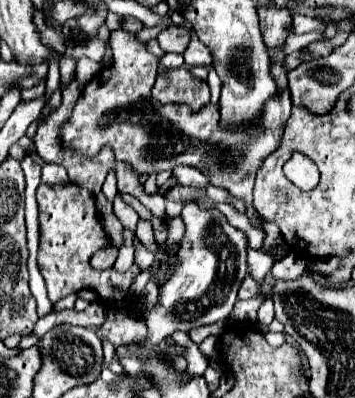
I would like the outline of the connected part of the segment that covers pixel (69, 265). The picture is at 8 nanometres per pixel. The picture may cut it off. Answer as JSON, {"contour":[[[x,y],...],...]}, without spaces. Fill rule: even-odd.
{"contour":[[[41,183],[37,187],[37,205],[39,205],[39,225],[41,225],[39,269],[41,269],[41,275],[43,275],[45,283],[47,283],[47,291],[49,291],[51,303],[57,303],[68,294],[75,293],[81,289],[93,289],[99,295],[99,299],[105,303],[105,307],[133,311],[135,305],[129,305],[127,295],[129,295],[129,287],[133,285],[135,277],[141,271],[139,265],[133,263],[127,273],[119,273],[117,269],[105,269],[103,273],[99,273],[93,267],[89,267],[89,259],[91,259],[93,254],[109,245],[100,218],[97,211],[95,211],[95,197],[87,189],[81,189],[79,185],[69,185],[69,183],[65,183],[65,185],[45,185],[45,183]]]}

